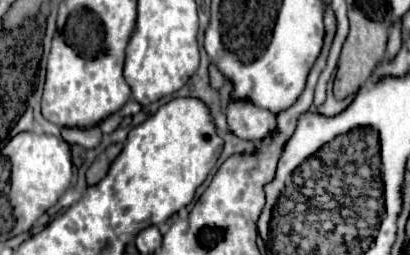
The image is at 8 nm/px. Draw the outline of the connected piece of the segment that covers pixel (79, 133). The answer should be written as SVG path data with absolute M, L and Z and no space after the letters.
M99 126L91 128L61 128L61 136L69 144L81 144L83 148L95 148L101 142Z

